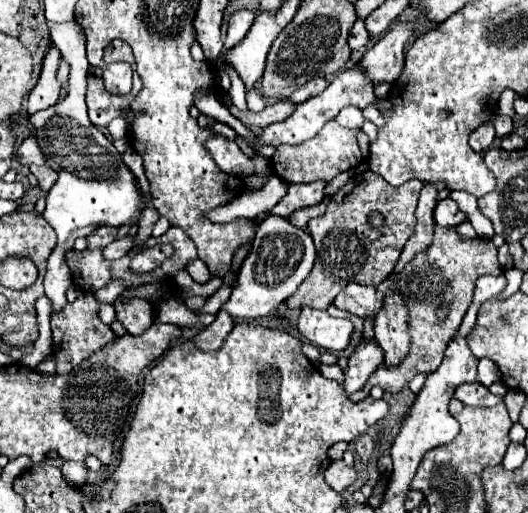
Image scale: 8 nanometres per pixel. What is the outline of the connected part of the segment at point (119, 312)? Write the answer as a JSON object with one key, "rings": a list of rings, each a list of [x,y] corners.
{"rings":[[[130,298],[128,302],[116,300],[114,308],[116,308],[116,318],[124,324],[124,328],[132,336],[142,334],[154,322],[154,310],[148,300],[142,300],[142,298]]]}

